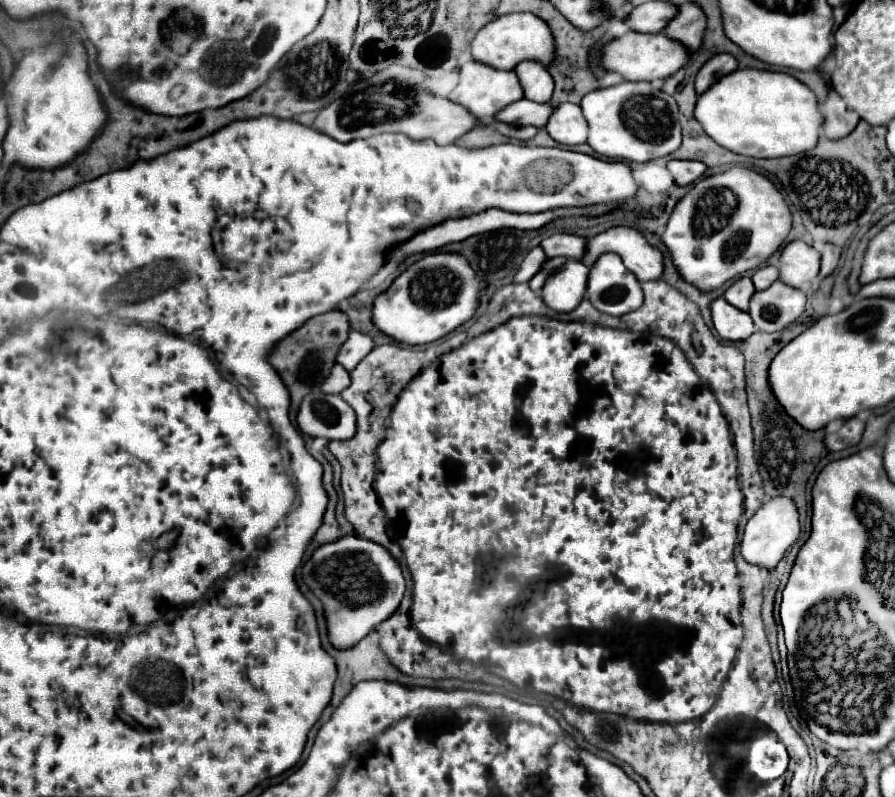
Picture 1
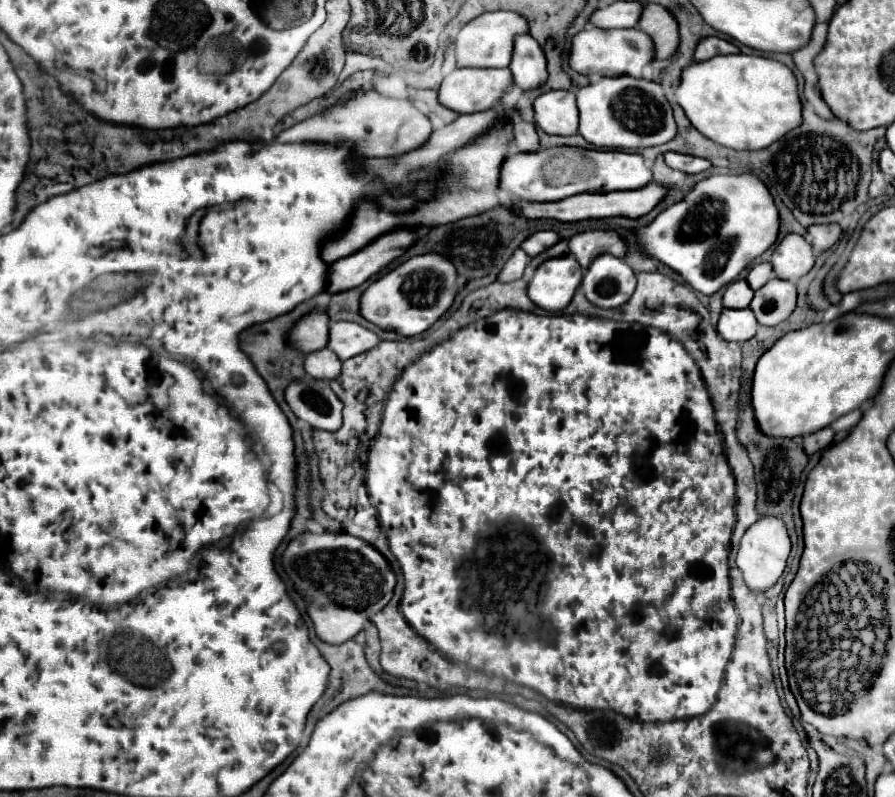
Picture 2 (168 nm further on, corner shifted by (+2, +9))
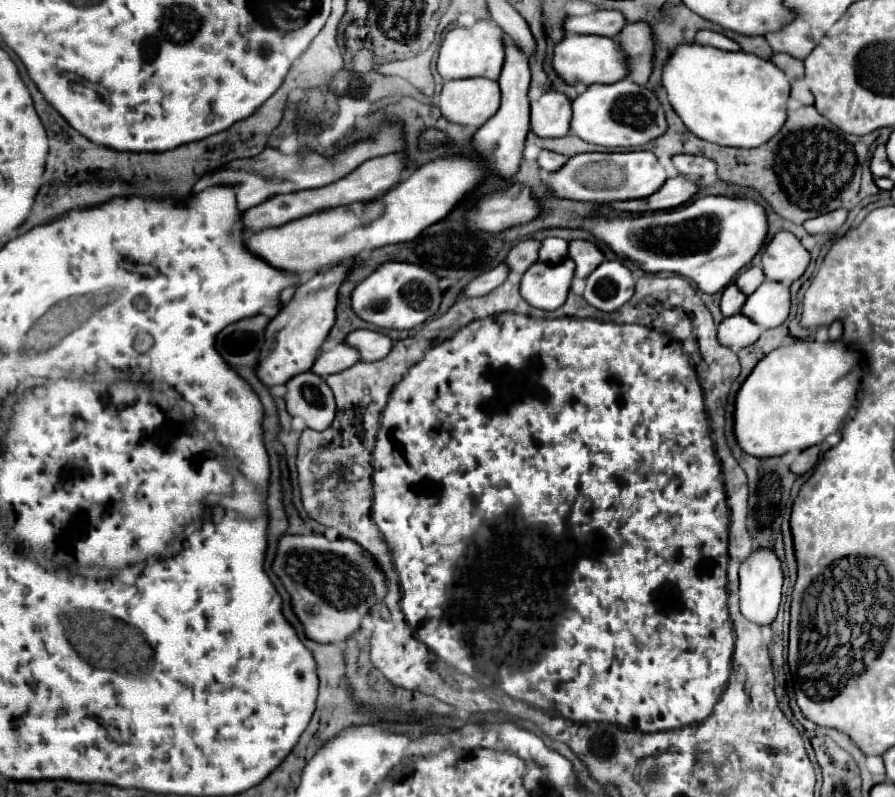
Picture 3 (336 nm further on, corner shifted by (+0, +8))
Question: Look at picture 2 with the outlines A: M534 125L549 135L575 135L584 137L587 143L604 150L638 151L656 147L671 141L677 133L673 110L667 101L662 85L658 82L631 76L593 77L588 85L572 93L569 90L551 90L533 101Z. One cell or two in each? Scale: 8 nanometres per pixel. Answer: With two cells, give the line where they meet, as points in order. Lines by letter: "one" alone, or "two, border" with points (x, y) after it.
A: two, border (576, 93), (575, 102), (578, 110), (577, 133)

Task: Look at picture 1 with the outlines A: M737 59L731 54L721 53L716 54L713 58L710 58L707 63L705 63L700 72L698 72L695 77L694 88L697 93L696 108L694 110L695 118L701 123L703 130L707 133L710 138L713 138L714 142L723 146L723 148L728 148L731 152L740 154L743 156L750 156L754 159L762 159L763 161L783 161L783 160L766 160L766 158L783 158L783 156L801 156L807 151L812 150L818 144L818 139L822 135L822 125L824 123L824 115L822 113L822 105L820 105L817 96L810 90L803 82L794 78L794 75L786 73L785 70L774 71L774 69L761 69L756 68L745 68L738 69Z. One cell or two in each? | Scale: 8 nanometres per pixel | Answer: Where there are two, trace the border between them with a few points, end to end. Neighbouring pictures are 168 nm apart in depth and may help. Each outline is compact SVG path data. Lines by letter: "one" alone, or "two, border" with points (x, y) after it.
A: two, border (737, 69), (727, 73), (697, 96)

